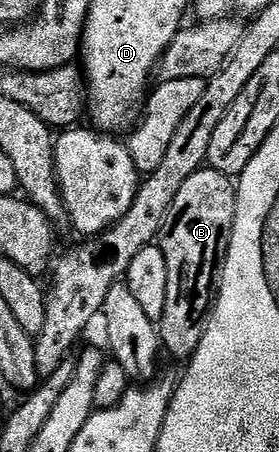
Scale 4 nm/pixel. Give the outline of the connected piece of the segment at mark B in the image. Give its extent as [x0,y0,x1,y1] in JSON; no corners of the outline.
[159,169,237,361]

